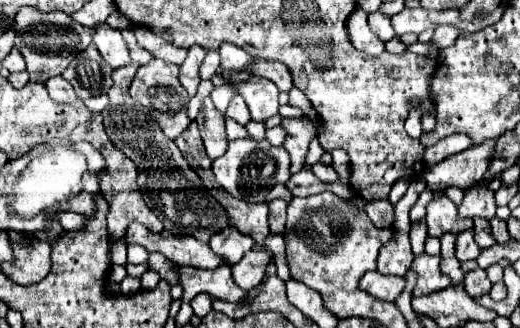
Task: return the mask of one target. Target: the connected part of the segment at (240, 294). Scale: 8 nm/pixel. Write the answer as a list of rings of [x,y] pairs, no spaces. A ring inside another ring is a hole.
[[[183,266],[179,270],[179,276],[181,276],[181,286],[185,288],[183,300],[191,300],[201,292],[207,292],[219,300],[229,300],[229,302],[247,300],[247,292],[235,284],[231,276],[231,268],[227,266],[215,270],[199,270],[199,268]]]

